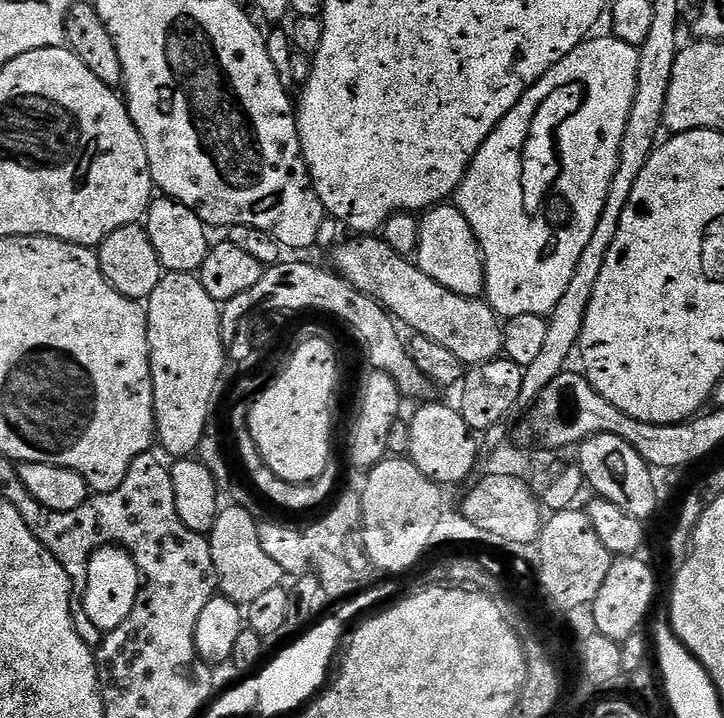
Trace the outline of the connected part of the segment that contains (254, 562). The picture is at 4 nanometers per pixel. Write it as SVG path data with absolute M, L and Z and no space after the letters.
M221 507L216 521L208 536L210 554L214 558L214 570L219 595L230 602L247 606L253 604L261 594L281 587L285 583L286 573L266 550L262 550L262 541L258 538L260 524L244 508Z

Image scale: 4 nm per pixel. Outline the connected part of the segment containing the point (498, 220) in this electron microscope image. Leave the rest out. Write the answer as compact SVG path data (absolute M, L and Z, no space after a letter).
M611 34L598 36L579 44L570 54L566 54L566 58L562 58L562 62L553 66L538 83L528 88L524 97L510 110L510 114L506 114L506 118L500 120L500 124L492 131L490 138L486 138L486 142L473 158L472 165L468 167L468 172L456 190L454 203L466 218L466 222L470 222L480 243L480 252L484 256L486 303L501 318L514 319L519 315L547 317L548 313L554 310L554 306L558 306L562 294L566 294L566 286L570 286L570 278L574 278L574 269L578 267L578 258L582 258L582 250L586 250L590 237L594 235L594 226L598 226L598 218L602 218L602 206L606 206L606 198L610 194L610 182L620 161L620 147L622 133L626 131L626 118L630 118L630 106L634 106L640 54L635 44L622 42Z

